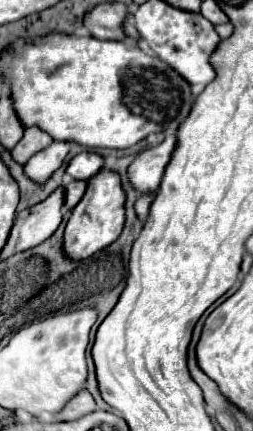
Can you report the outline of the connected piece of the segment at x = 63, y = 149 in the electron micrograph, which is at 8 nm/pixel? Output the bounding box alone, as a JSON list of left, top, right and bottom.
[25,142,69,182]

